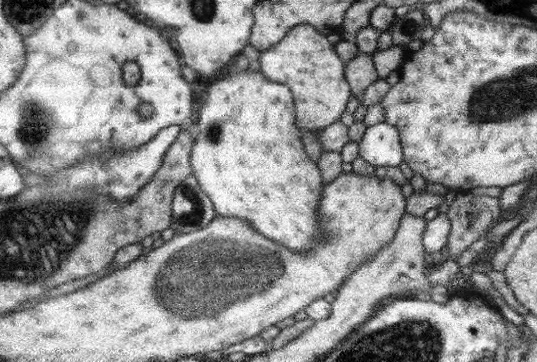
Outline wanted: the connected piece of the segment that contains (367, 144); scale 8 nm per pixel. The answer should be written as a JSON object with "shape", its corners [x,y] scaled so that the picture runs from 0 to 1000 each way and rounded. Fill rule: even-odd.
{"shape":[[[724,340],[682,351],[667,401],[667,431],[691,459],[741,461],[752,445],[741,359]]]}

